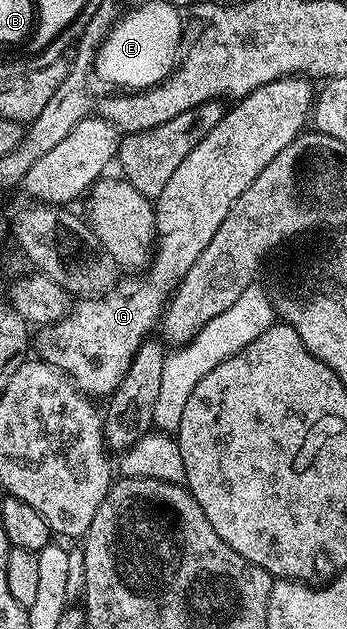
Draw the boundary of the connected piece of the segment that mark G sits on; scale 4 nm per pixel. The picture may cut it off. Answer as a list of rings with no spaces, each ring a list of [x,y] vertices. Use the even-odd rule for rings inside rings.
[[[288,77],[278,79],[264,87],[258,87],[253,93],[244,95],[242,99],[234,104],[235,107],[224,114],[223,120],[211,130],[177,165],[173,172],[173,177],[165,184],[165,189],[161,189],[158,199],[154,200],[155,208],[155,242],[153,244],[153,254],[149,264],[148,271],[142,277],[123,277],[115,284],[112,291],[108,291],[102,297],[94,299],[84,298],[72,306],[69,314],[61,321],[44,326],[39,335],[38,358],[43,362],[53,365],[58,371],[63,371],[70,375],[76,387],[88,397],[103,395],[110,397],[121,385],[137,349],[143,343],[143,340],[156,330],[161,316],[165,310],[165,304],[169,296],[174,292],[180,279],[189,273],[193,261],[201,257],[201,252],[205,250],[205,245],[213,241],[213,233],[221,229],[221,221],[233,209],[237,197],[249,189],[249,185],[308,126],[309,116],[313,111],[313,87],[312,84],[303,77]]]

